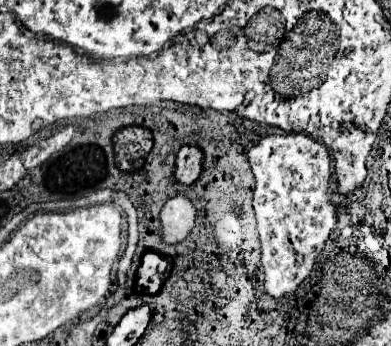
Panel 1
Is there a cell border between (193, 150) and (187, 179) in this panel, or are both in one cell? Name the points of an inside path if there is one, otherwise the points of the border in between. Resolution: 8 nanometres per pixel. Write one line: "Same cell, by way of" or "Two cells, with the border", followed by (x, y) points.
Same cell, by way of (191, 160)

